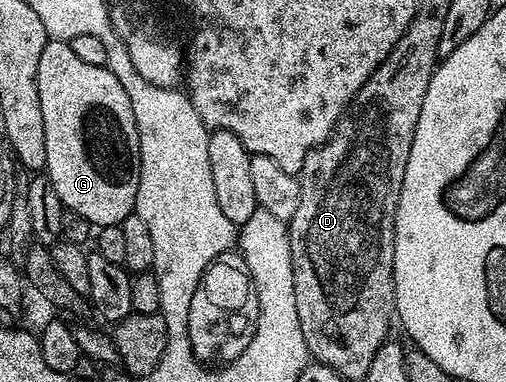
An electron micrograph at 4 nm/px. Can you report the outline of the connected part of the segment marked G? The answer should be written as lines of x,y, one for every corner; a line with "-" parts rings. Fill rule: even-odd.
49,40
43,46
43,54
39,54
37,85
39,106
43,106
43,134
47,138
44,171
55,186
55,194
59,194
68,211
79,214
91,226
106,228
123,223
134,215
141,169
139,134
127,90
123,90
119,78
115,78
109,68
81,61
65,40

